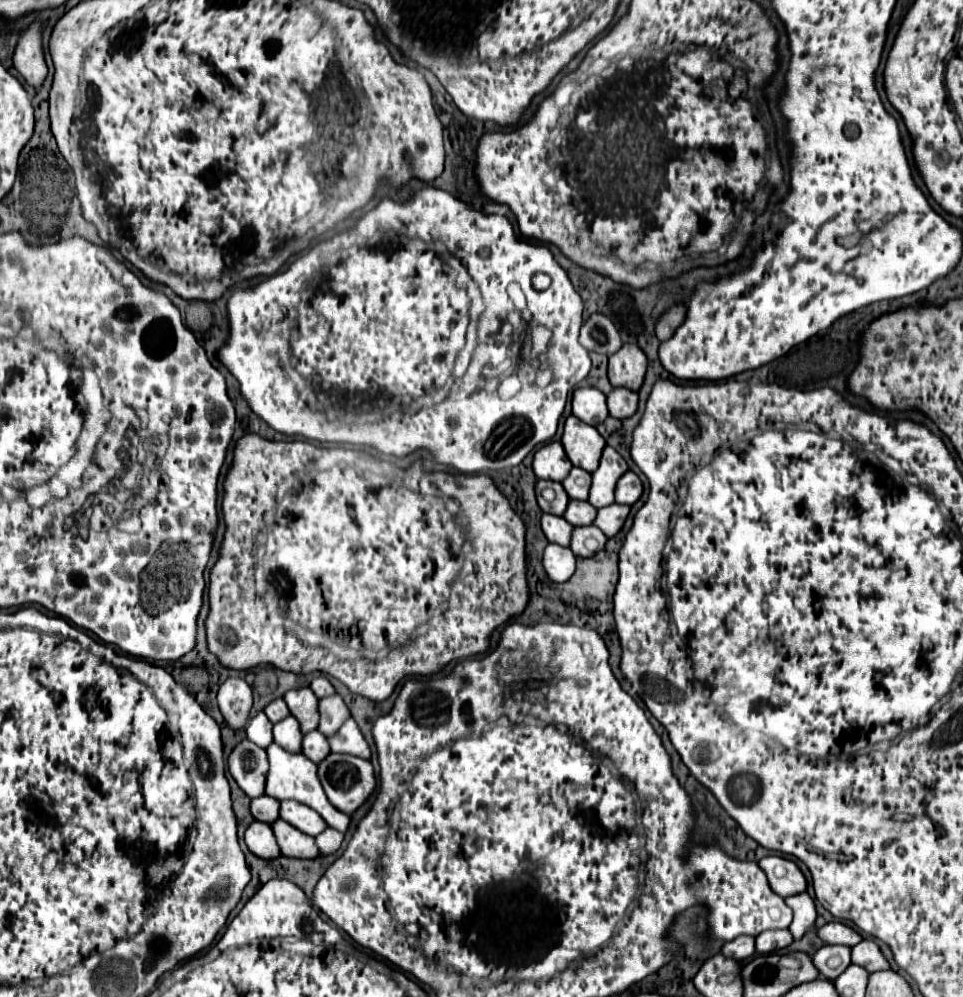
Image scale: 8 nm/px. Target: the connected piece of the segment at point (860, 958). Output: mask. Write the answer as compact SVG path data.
M863 940L853 948L853 962L863 966L867 972L877 972L877 970L887 970L889 962L879 950L879 946L873 940Z

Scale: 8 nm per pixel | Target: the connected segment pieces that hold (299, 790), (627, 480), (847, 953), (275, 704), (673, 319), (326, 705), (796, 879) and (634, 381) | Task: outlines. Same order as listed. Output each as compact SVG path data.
M275 742L267 748L267 754L269 754L269 776L267 776L267 790L265 794L283 802L283 800L295 800L295 802L301 802L301 804L307 804L309 808L313 808L317 814L323 816L323 820L339 830L339 832L347 832L349 824L351 824L351 816L343 814L341 810L337 810L325 796L325 790L319 782L319 776L317 776L317 766L307 760L305 754L293 754L293 752L287 752L283 750L281 746L277 746Z
M625 472L619 482L617 482L617 490L615 490L615 502L617 504L635 504L643 494L643 484L639 480L639 476L635 472Z
M823 946L813 954L813 962L823 978L835 980L839 978L847 966L851 964L851 948L849 946Z
M277 698L277 700L273 700L273 702L265 708L265 714L267 714L267 718L269 718L273 724L277 724L277 722L281 722L283 718L287 718L291 712L289 712L285 700L283 700L283 698Z
M677 304L673 306L671 310L667 310L661 320L657 322L657 338L663 342L667 338L671 338L671 334L675 334L675 330L683 324L683 318L685 318L685 308L683 304Z
M333 694L329 698L319 700L319 714L321 714L321 722L319 722L319 732L323 736L331 736L335 734L335 730L339 730L339 726L343 726L343 722L347 718L351 718L349 708L345 706L343 698L339 694Z
M765 856L759 866L765 870L775 894L787 898L807 890L807 880L795 862L781 856Z
M625 344L615 356L609 356L609 380L613 388L637 392L647 372L647 358L635 344Z

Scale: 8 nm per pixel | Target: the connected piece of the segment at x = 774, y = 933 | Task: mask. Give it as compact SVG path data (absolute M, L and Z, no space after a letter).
M765 930L757 936L757 952L759 954L771 954L775 950L783 950L793 942L793 936L789 930Z

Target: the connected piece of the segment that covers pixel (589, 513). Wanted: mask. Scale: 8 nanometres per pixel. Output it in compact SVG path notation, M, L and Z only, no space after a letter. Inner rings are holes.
M571 500L565 512L565 520L573 526L587 526L593 524L597 516L597 508L593 508L589 502L581 502L581 500Z

